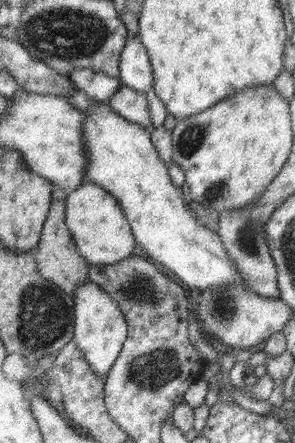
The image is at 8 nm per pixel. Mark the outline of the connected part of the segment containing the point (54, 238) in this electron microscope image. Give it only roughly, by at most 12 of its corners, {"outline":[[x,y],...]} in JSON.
{"outline":[[52,199],[35,246],[37,270],[68,295],[89,278]]}

